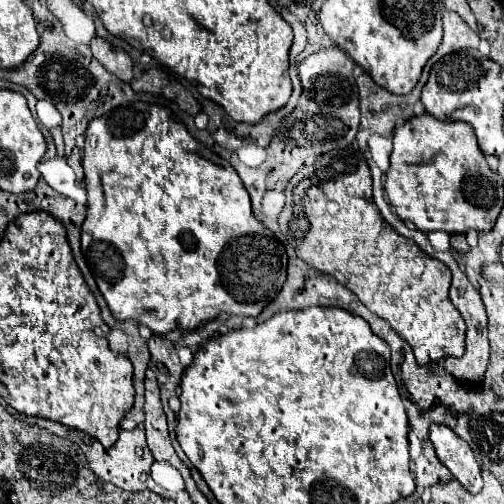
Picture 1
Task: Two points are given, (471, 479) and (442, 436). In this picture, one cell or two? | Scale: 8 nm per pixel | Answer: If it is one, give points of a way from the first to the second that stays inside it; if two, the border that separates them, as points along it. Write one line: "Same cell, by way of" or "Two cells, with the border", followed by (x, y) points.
Same cell, by way of (461, 457)

